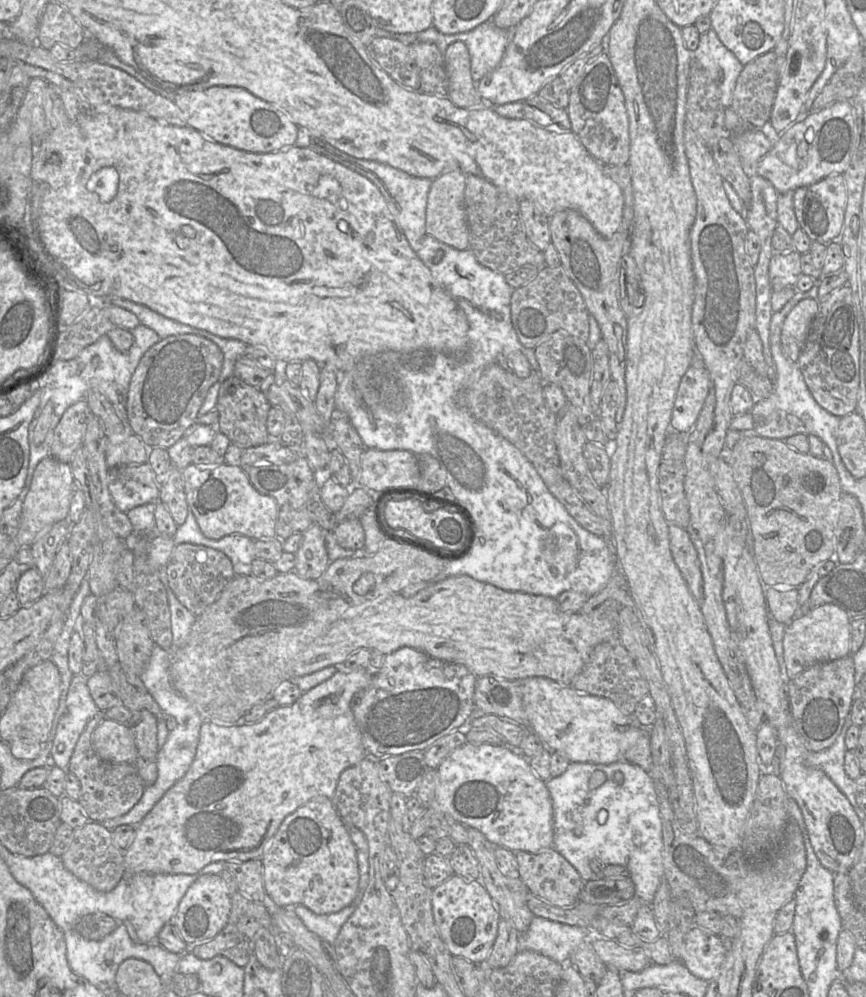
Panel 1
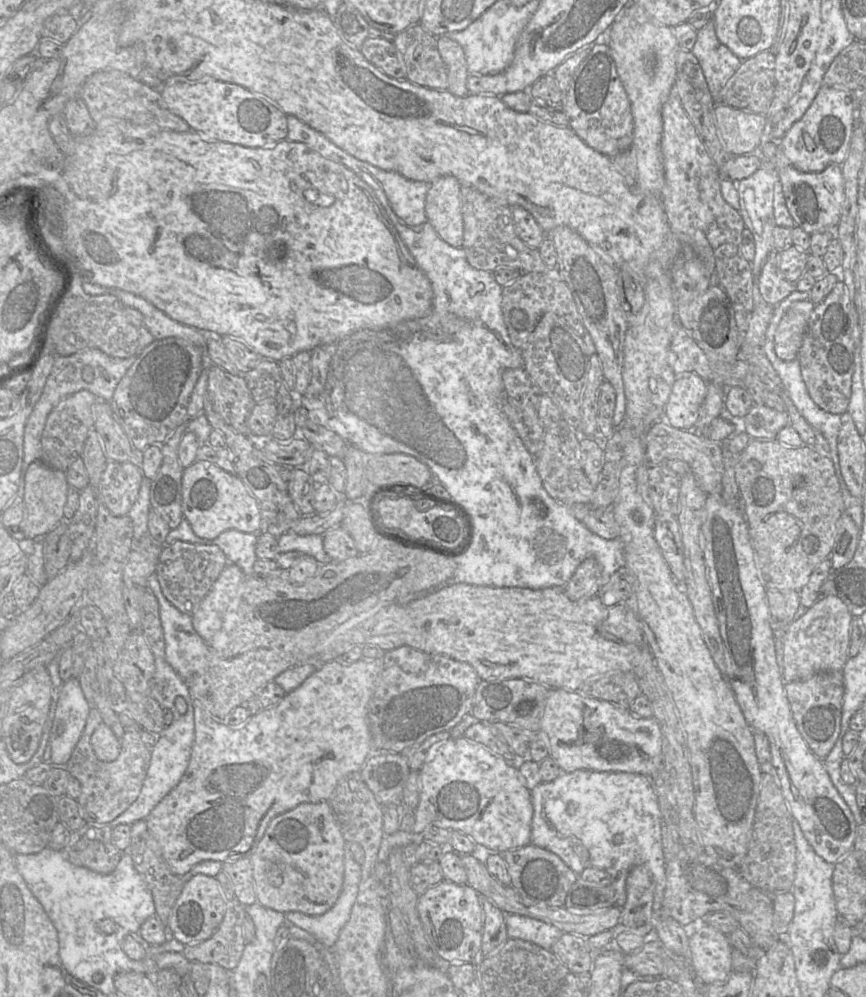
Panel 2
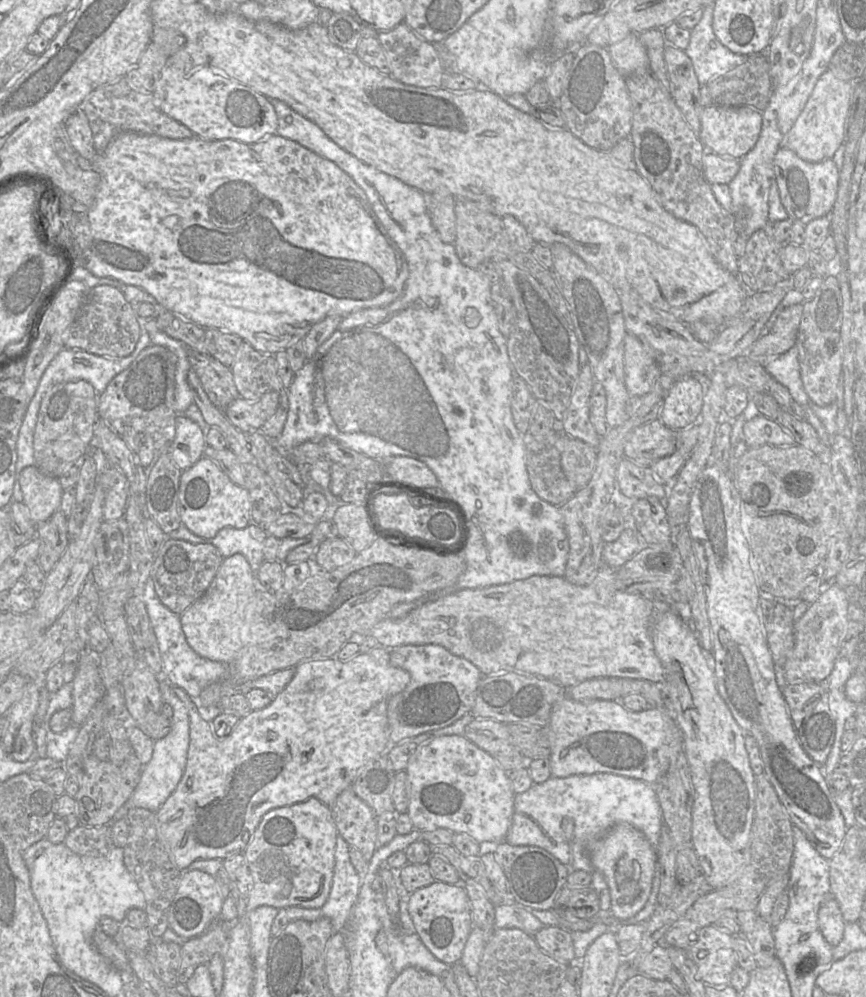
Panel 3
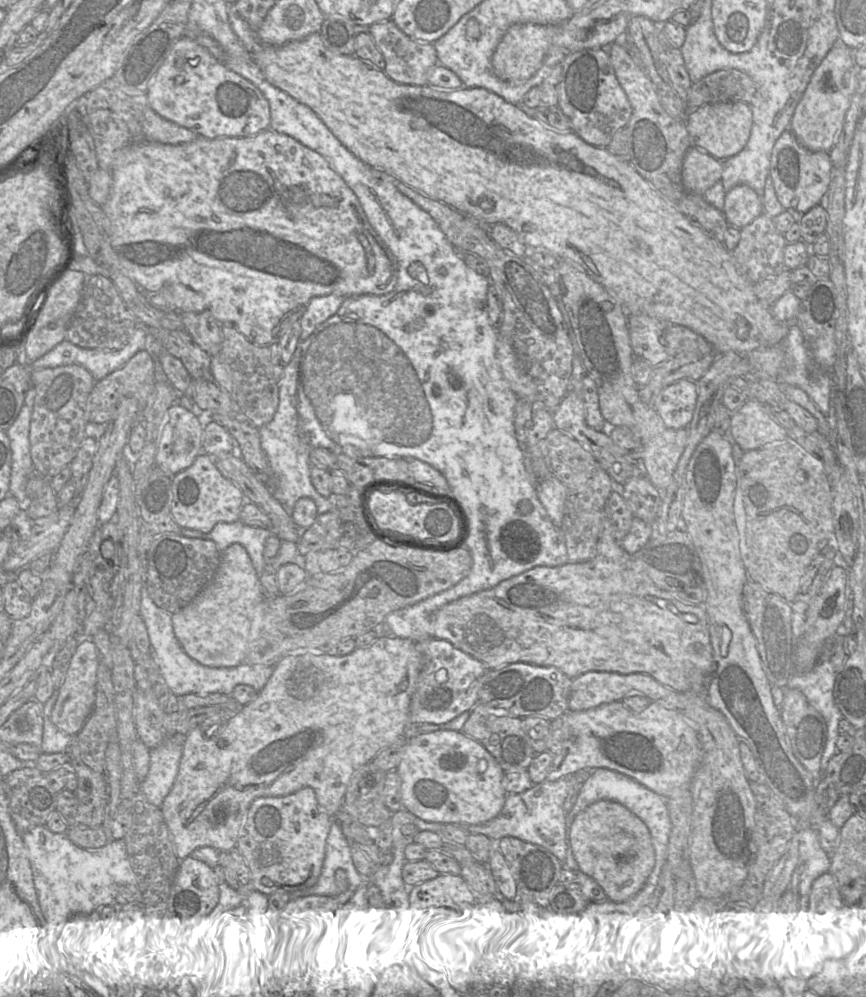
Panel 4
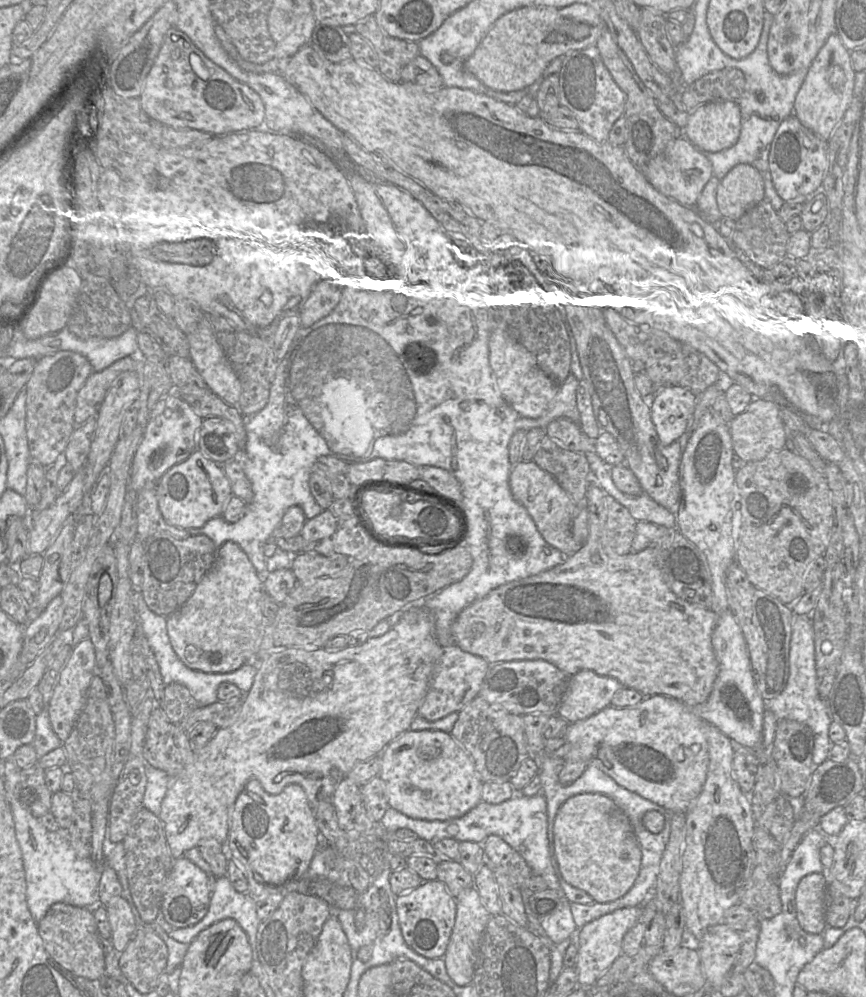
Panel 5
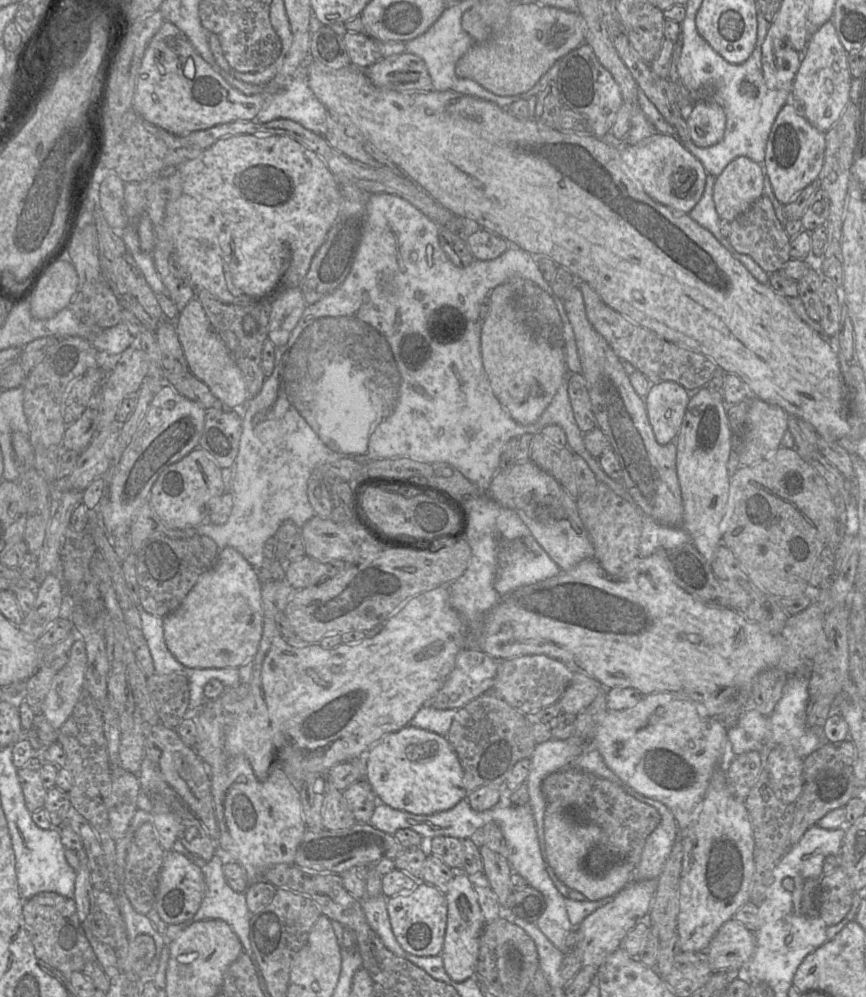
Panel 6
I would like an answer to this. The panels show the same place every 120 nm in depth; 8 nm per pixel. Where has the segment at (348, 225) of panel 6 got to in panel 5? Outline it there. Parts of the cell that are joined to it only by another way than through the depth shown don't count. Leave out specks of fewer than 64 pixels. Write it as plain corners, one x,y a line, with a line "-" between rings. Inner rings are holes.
329,269
320,277
301,308
301,326
308,327
328,315
339,303
345,286
345,270

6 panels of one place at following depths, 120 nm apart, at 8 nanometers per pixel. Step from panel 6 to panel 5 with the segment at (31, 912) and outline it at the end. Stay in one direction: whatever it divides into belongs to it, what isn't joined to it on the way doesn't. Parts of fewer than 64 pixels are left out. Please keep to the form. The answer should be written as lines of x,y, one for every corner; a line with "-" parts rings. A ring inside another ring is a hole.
55,903
38,922
37,929
54,968
60,974
72,974
91,981
98,981
103,976
123,981
119,967
120,953
114,950
111,940
99,934
93,909

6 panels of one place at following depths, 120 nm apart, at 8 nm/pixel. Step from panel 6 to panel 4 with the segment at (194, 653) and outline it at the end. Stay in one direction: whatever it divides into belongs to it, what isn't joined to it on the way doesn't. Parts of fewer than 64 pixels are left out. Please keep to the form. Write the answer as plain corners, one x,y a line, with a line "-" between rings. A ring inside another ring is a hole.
232,544
221,553
220,563
207,586
183,609
172,614
173,629
184,651
201,665
231,668
246,662
250,629
264,599
246,549

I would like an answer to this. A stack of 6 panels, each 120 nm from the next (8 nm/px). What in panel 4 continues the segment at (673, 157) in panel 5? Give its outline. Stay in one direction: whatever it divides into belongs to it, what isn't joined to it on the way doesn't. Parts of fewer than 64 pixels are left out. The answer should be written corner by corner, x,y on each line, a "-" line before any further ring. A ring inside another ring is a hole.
691,146
683,159
682,184
692,194
703,196
714,184
721,181
723,161

